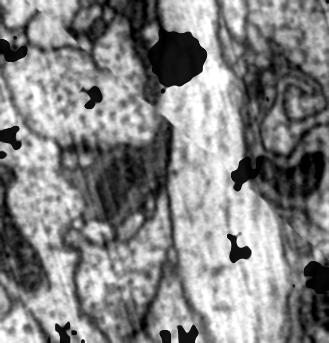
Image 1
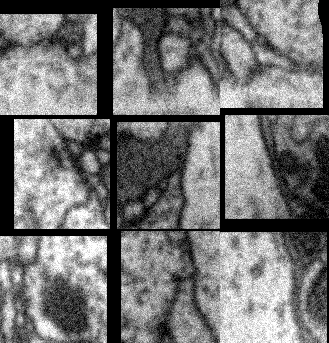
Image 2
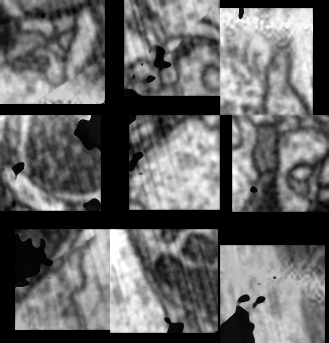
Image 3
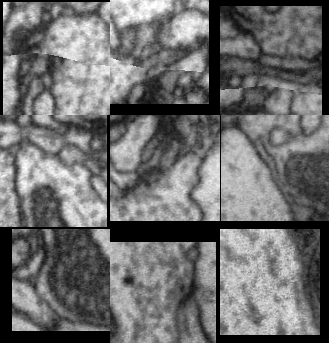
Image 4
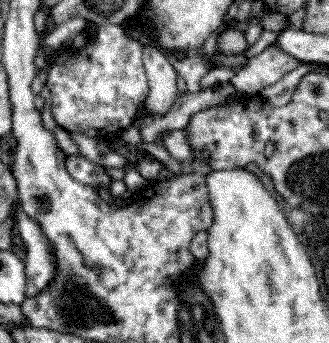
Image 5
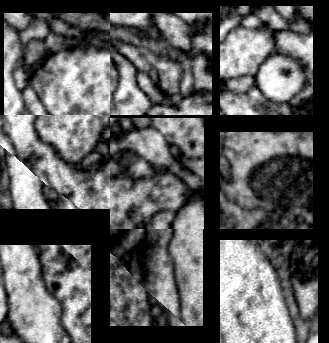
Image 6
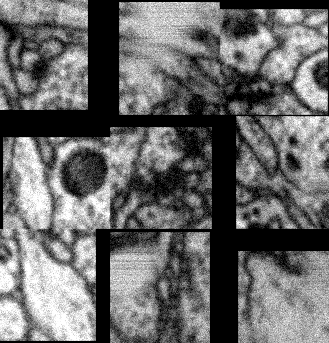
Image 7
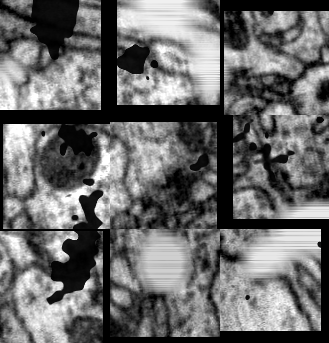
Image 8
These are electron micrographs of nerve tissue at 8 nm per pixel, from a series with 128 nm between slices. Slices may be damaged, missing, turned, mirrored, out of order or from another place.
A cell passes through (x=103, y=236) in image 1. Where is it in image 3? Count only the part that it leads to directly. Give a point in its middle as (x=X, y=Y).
(x=88, y=27)

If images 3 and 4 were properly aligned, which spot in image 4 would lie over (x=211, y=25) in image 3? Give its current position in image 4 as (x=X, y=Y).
(x=278, y=58)

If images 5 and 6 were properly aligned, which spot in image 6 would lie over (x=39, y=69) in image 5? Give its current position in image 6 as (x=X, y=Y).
(x=19, y=59)

